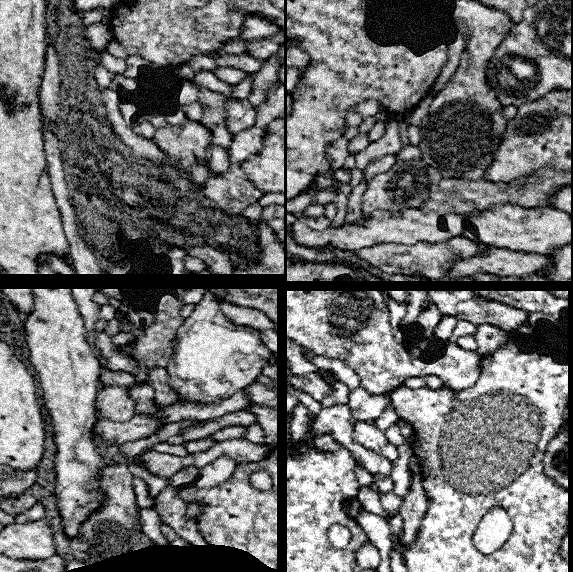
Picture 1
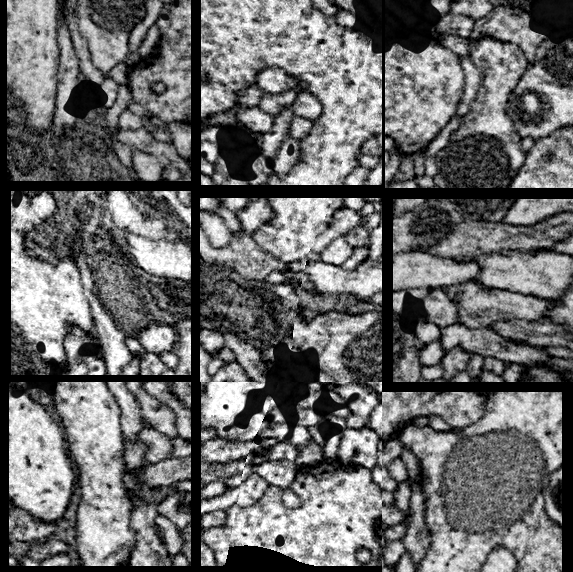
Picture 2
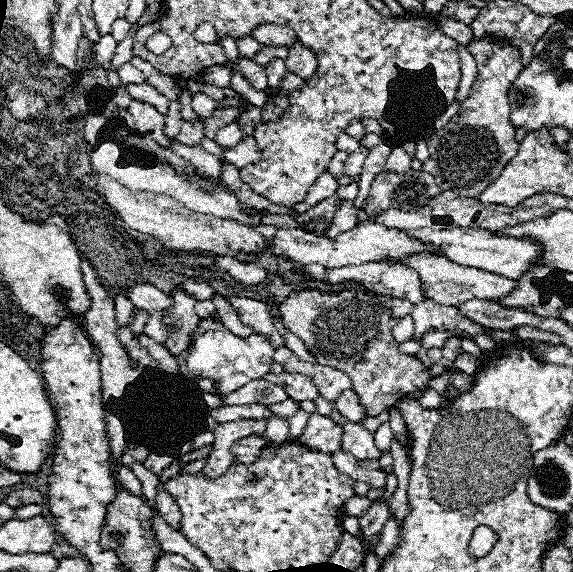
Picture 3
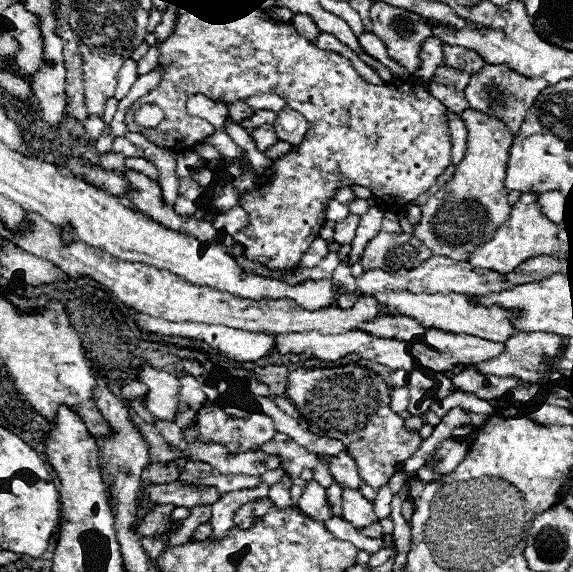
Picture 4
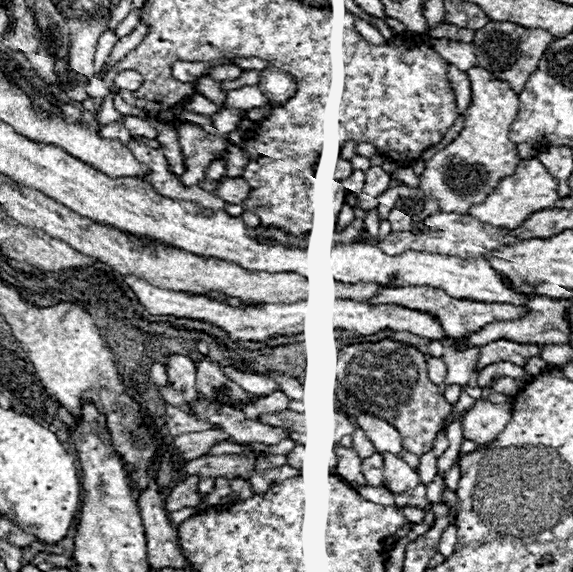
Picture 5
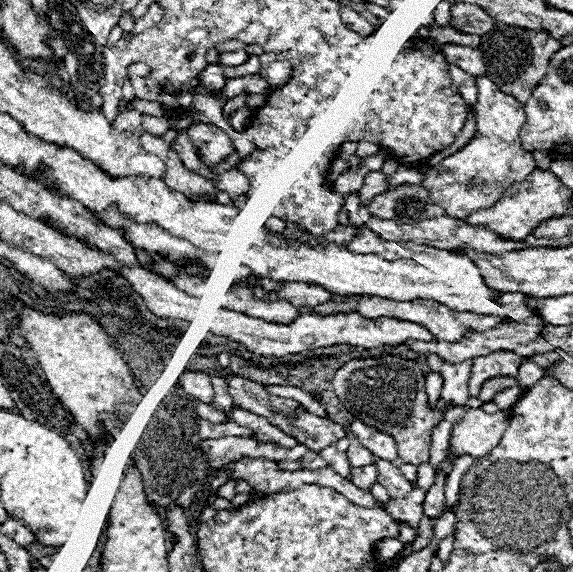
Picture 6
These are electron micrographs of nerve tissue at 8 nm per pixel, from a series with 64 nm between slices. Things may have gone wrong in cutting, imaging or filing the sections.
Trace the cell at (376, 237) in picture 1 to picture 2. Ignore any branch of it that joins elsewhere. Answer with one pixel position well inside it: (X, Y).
(410, 270)

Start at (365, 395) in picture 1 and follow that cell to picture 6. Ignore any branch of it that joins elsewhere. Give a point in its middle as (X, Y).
(383, 447)

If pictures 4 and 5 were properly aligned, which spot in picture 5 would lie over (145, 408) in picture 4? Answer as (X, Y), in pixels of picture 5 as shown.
(157, 384)

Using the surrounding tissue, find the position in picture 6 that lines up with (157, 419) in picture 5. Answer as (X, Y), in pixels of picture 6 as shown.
(176, 425)

